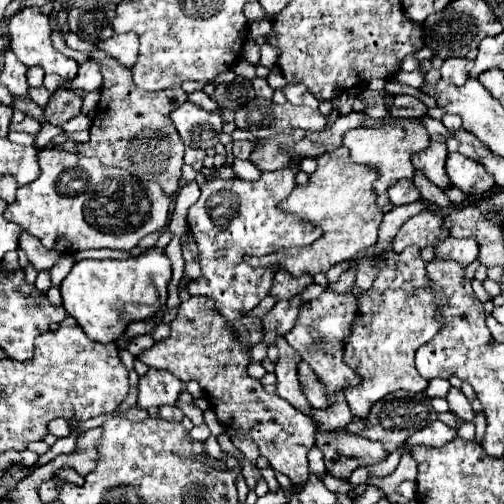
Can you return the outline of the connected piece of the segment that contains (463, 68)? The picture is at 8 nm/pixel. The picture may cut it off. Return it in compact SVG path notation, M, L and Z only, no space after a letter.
M448 58L448 60L444 60L444 64L440 68L442 78L452 80L456 86L462 86L468 78L468 72L470 72L472 64L474 62L468 60L468 58Z

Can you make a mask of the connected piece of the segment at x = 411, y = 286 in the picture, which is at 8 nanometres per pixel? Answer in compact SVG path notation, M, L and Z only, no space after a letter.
M408 246L400 254L388 252L376 260L376 266L380 268L380 274L374 280L372 290L358 298L354 330L344 340L346 364L360 378L358 386L346 386L346 400L354 420L362 422L366 422L370 408L386 394L396 390L424 392L428 388L428 380L414 368L414 352L442 328L436 320L434 290L418 248Z

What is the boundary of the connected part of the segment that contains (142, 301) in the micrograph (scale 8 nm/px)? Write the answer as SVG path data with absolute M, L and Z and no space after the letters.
M150 248L146 254L128 260L80 260L72 266L70 274L62 280L60 292L62 292L62 302L66 312L78 320L84 332L96 342L112 344L118 338L122 338L130 322L152 318L166 306L170 278L172 278L172 268L168 256L156 248Z

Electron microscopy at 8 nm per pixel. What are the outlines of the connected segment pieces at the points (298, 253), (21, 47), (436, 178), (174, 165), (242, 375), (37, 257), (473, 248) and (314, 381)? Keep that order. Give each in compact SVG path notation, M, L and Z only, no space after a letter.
M338 148L334 152L324 152L318 156L318 170L310 176L310 182L306 186L296 186L294 192L286 198L286 202L280 204L284 212L290 212L294 216L306 218L312 224L322 226L324 236L310 248L292 248L290 254L272 254L264 258L246 258L250 266L266 266L276 264L278 260L284 262L284 268L294 274L318 274L328 272L334 264L354 258L360 250L372 246L378 238L378 228L384 218L382 208L376 204L376 190L374 180L378 178L378 170L364 164L354 164L350 160L350 152L346 148Z
M38 6L24 8L24 10L16 12L16 14L10 18L8 26L10 26L10 48L14 50L14 54L16 54L28 68L30 68L30 66L42 66L46 74L58 74L58 76L62 76L64 80L72 80L72 78L76 76L76 72L78 72L76 60L72 60L72 58L60 54L58 50L54 50L52 38L50 38L50 34L52 34L50 20L48 20L48 16L44 16L44 14L40 12Z
M432 142L430 148L426 148L426 152L418 152L418 156L414 156L412 164L416 170L420 170L434 186L438 186L440 190L450 190L450 178L444 170L444 162L446 162L448 150L442 142Z
M102 50L90 54L92 60L102 64L102 98L96 106L96 116L90 126L90 140L80 146L86 156L98 158L106 166L116 166L128 170L130 174L156 182L166 196L178 190L182 164L184 164L184 144L170 120L170 112L188 100L188 94L180 88L168 88L162 92L142 92L132 80L130 68L118 60L106 56Z
M194 296L186 302L180 304L178 308L178 314L176 318L172 320L172 336L164 342L158 342L154 344L152 348L140 352L140 360L152 368L160 368L160 370L168 370L172 372L178 380L182 382L188 382L190 378L196 380L204 392L208 394L208 400L210 400L210 406L214 408L214 412L218 414L218 420L226 426L226 428L242 428L246 430L252 440L260 446L260 454L270 462L270 466L276 470L276 472L282 472L286 474L294 484L302 486L306 480L308 480L308 450L314 446L314 422L298 412L292 404L286 404L286 400L282 400L280 396L276 394L268 394L264 390L264 386L250 378L246 368L250 364L250 346L240 342L238 336L234 336L234 328L230 326L228 320L224 320L224 316L220 316L216 304L212 298L208 296Z
M26 230L20 232L18 246L26 252L28 260L36 266L36 270L50 270L50 268L54 266L54 262L62 256L60 252L54 252L54 250L44 248L42 242L40 242L34 234L30 234L30 232L26 232Z
M446 238L446 240L442 240L442 244L438 244L436 256L440 260L454 260L466 268L468 264L472 264L478 258L478 244L470 238L464 238L464 240Z
M302 362L298 366L298 378L300 378L300 384L304 388L304 394L306 398L310 400L310 404L314 408L330 408L330 402L328 402L328 396L326 396L326 388L324 384L318 380L318 376L314 374L314 370L310 370L310 366L306 362Z

